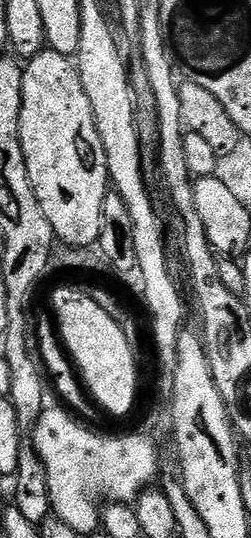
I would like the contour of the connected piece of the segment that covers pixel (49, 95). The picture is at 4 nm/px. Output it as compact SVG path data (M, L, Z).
M46 48L32 61L26 62L21 87L19 138L21 151L25 155L27 174L37 195L37 203L41 203L41 211L45 219L49 219L56 238L64 246L94 246L101 231L101 209L109 192L109 178L105 147L101 147L101 135L97 135L97 127L93 123L89 98L85 95L85 87L81 87L79 70L72 58Z

